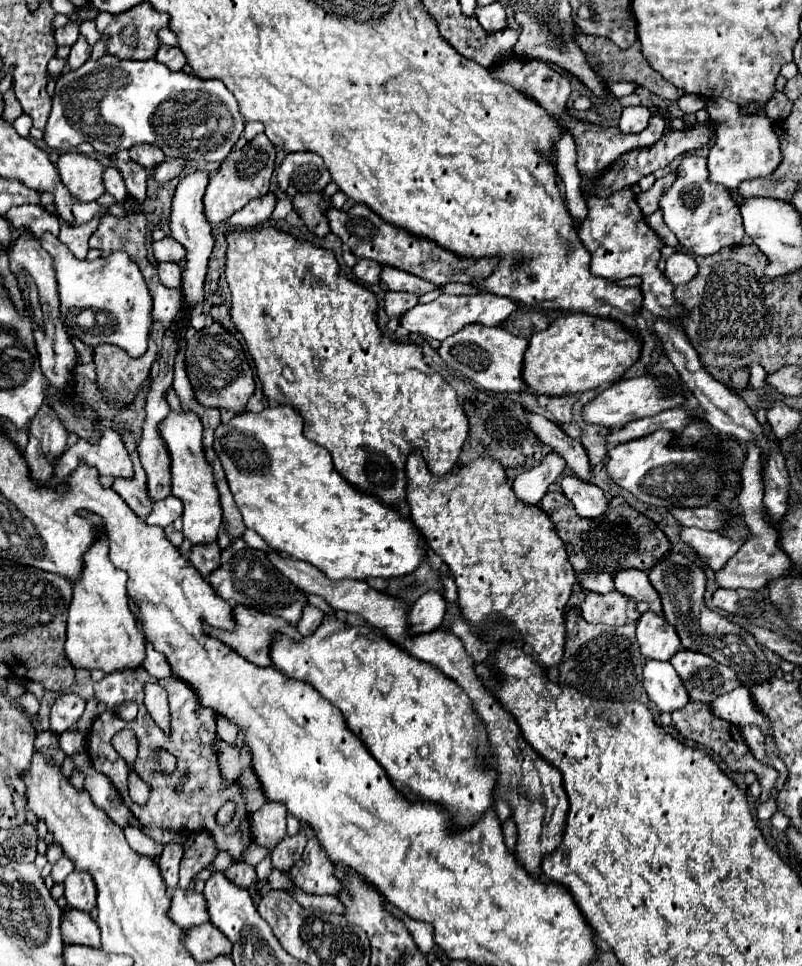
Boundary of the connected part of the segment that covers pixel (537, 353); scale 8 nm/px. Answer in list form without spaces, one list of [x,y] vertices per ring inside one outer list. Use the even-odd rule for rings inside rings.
[[[561,314],[547,330],[535,332],[529,338],[529,348],[523,360],[523,382],[533,394],[567,396],[601,388],[617,382],[627,368],[641,356],[641,342],[613,320],[595,318],[589,314]]]

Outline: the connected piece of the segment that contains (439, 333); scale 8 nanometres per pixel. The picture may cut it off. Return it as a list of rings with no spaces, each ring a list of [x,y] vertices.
[[[441,294],[437,300],[429,302],[429,304],[417,304],[415,308],[407,310],[399,320],[401,326],[409,332],[417,332],[435,340],[443,340],[449,334],[455,334],[461,326],[477,322],[477,324],[485,324],[485,326],[497,326],[503,320],[507,320],[507,316],[517,308],[517,304],[509,298],[497,296],[497,294],[475,294],[475,296],[447,296]]]

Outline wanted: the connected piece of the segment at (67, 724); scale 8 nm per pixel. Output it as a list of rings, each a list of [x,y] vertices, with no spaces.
[[[63,694],[51,708],[51,730],[55,734],[63,734],[71,728],[83,714],[85,700],[77,694]]]

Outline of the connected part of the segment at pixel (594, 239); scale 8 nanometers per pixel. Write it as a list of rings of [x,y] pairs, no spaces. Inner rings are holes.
[[[595,192],[585,196],[585,200],[589,214],[579,224],[579,238],[583,246],[591,252],[591,272],[611,282],[639,276],[643,280],[641,290],[645,298],[645,310],[653,314],[673,314],[673,318],[681,318],[681,310],[677,310],[677,302],[671,292],[673,284],[657,268],[665,242],[645,222],[637,200],[629,200],[629,208],[603,208],[603,198],[599,198]]]

